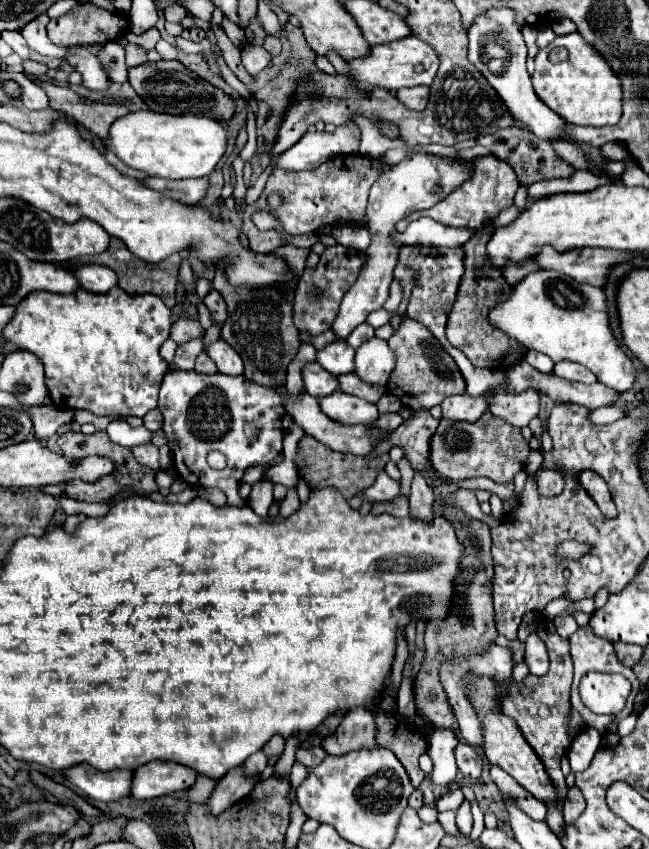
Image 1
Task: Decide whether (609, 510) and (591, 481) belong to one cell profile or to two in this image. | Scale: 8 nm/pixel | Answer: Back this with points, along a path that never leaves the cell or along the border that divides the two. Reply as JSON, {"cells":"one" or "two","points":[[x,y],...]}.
{"cells":"one","points":[[603,494]]}

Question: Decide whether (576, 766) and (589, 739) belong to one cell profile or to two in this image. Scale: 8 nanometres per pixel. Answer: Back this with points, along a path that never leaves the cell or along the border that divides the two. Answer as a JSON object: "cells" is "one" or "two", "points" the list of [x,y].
{"cells":"one","points":[[585,754]]}

